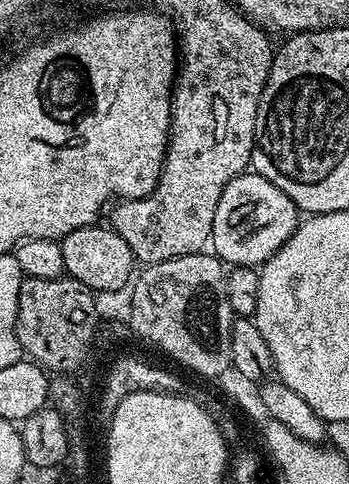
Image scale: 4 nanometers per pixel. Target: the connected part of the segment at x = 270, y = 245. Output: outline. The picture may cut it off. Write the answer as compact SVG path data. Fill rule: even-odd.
M245 173L234 177L230 185L222 189L222 198L214 213L210 247L216 258L225 264L259 268L296 232L297 222L294 201L290 201L278 185L270 185L261 175Z

